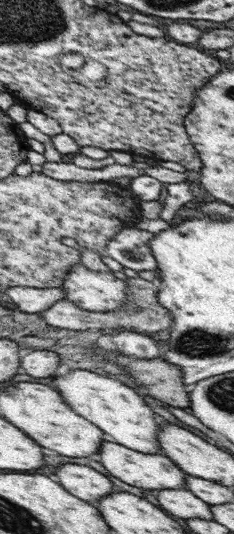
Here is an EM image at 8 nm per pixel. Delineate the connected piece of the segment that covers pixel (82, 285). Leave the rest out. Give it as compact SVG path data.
M81 262L71 267L61 288L66 292L65 299L70 300L79 308L91 312L109 312L122 308L128 300L126 281L115 278L113 272L97 273L87 269Z

